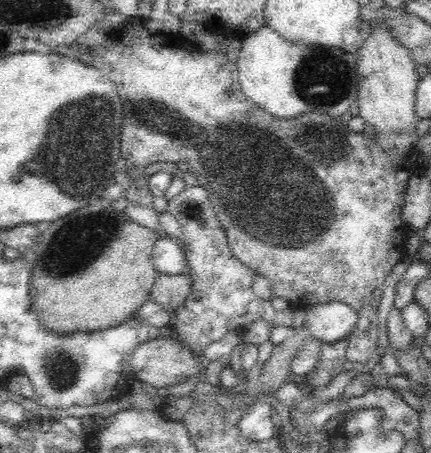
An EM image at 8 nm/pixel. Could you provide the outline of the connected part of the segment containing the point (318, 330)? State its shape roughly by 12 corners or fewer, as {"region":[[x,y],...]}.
{"region":[[339,301],[307,305],[302,324],[331,344],[351,334],[353,307]]}

